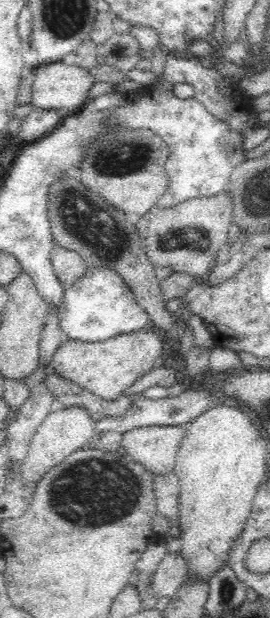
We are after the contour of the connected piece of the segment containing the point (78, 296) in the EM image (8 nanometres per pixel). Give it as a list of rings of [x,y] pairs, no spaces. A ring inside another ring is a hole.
[[[90,268],[70,286],[65,286],[62,302],[58,306],[59,328],[69,340],[105,342],[110,338],[141,332],[150,328],[147,312],[135,301],[130,287],[114,270]]]

